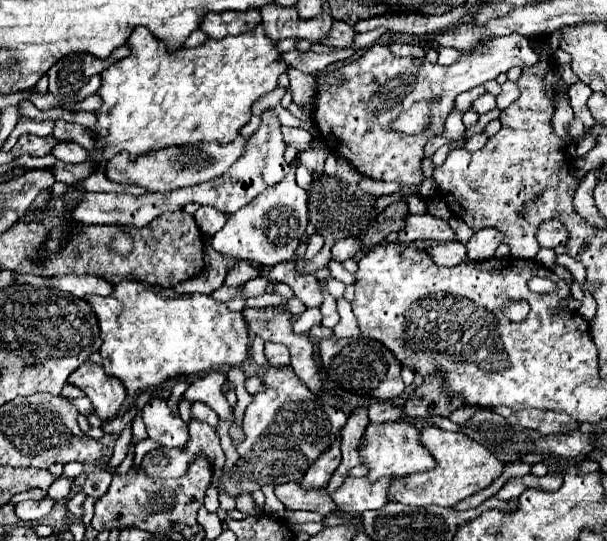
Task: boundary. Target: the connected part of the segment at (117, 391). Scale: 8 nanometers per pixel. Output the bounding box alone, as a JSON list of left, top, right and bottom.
[69,360,127,422]

